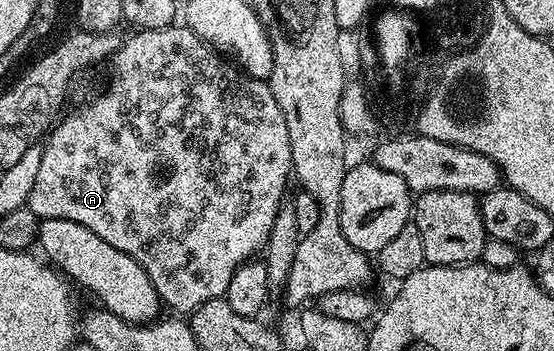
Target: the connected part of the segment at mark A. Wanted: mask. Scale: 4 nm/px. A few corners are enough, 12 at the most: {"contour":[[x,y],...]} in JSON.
{"contour":[[139,30],[49,131],[28,205],[186,316],[263,253],[269,81]]}

